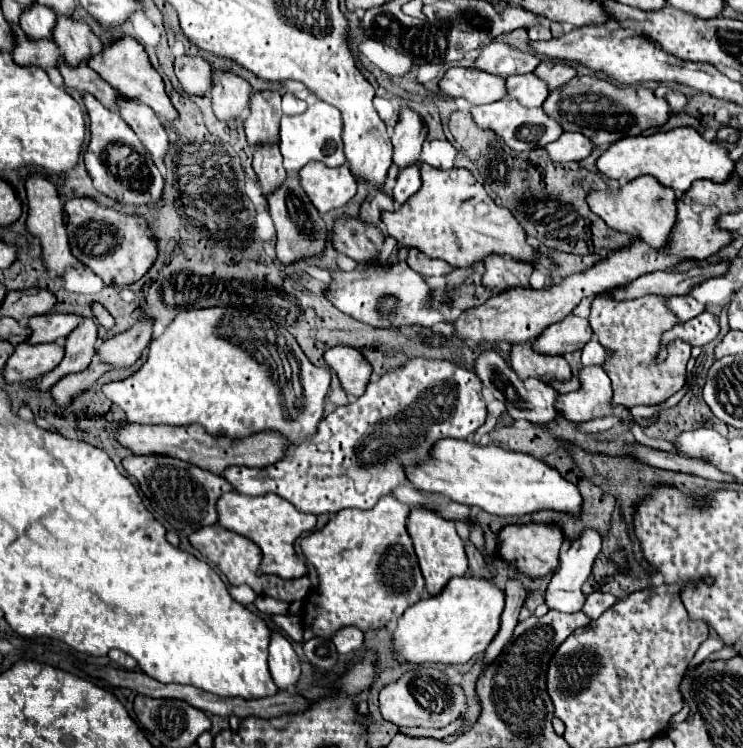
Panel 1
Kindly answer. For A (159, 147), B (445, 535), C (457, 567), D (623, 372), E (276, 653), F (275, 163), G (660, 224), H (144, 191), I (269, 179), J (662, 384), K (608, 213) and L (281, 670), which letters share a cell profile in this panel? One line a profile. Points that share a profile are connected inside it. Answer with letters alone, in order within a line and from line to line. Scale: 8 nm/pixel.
A
B C
D J
E L
F I
G K
H

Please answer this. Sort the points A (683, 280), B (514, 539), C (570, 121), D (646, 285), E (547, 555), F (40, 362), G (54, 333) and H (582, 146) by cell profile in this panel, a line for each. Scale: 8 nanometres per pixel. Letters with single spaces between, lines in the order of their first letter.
A D
B E
C
F
G
H

